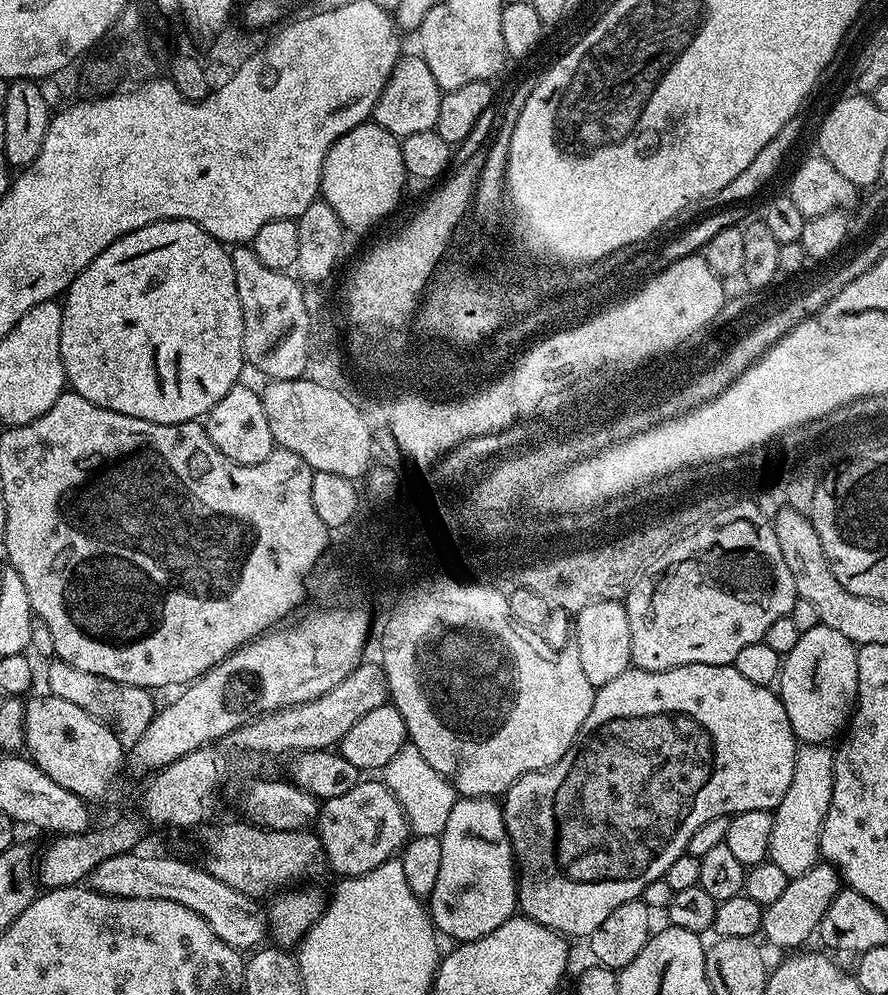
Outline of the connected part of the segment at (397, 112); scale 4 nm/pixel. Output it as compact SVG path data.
M419 54L401 55L378 98L371 119L397 138L422 134L422 130L433 130L436 127L441 95L438 82L434 82L434 74L430 74L430 66L426 66L423 58Z

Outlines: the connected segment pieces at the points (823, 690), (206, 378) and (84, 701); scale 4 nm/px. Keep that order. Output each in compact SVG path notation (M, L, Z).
M818 623L809 632L801 634L794 650L790 650L783 657L778 695L784 703L786 718L790 718L790 726L800 744L828 744L847 729L858 694L857 651L857 645L838 634L838 630L830 630L830 626Z
M159 220L153 224L142 226L122 238L118 238L82 274L74 278L62 300L64 317L62 318L62 334L60 349L64 374L71 391L82 394L90 402L103 408L114 410L118 414L130 414L130 418L142 418L146 422L159 424L181 424L187 420L199 421L207 417L211 410L230 391L241 383L240 371L246 368L244 358L244 319L242 318L242 302L238 302L238 286L232 265L229 249L214 239L210 233L204 232L200 224L189 220Z
M53 659L51 663L47 688L51 695L66 698L66 702L74 702L74 706L82 706L82 710L86 710L94 718L103 720L115 729L121 744L131 746L140 741L146 726L150 726L158 711L158 704L152 701L153 693L149 689L119 684L98 674L86 674L86 670L78 670L65 660Z

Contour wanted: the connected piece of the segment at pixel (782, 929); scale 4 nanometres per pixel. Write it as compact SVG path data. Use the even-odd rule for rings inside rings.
M817 862L813 868L806 870L806 874L791 877L785 892L764 908L762 936L776 948L799 949L796 948L799 944L804 944L811 936L813 939L817 935L826 910L830 910L841 887L840 873L827 862Z

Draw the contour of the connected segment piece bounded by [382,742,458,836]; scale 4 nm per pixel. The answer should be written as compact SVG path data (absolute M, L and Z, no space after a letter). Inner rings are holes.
M411 742L405 743L402 750L382 770L382 780L400 803L413 835L439 836L443 832L458 793L444 776L426 762L417 747Z

